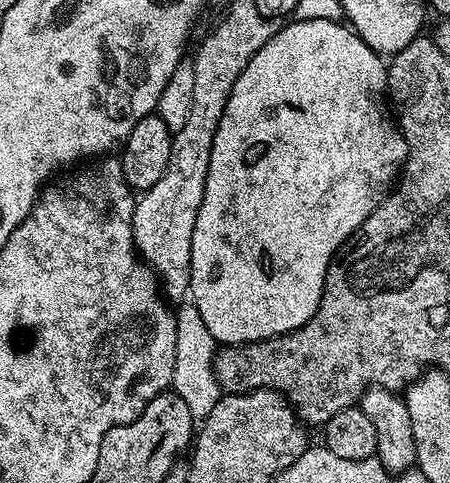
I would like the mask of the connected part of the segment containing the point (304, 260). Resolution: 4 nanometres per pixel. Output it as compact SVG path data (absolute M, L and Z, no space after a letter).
M294 20L291 23L291 26L286 26L283 30L281 27L274 33L268 44L264 44L264 48L260 48L260 52L256 52L256 56L248 60L228 96L228 104L224 104L224 116L220 116L220 124L212 140L212 156L208 160L208 176L204 180L204 200L200 200L200 212L196 216L196 228L192 232L188 298L200 310L208 332L222 346L263 342L266 338L275 338L308 324L320 304L326 270L334 259L334 253L347 238L358 231L360 224L364 224L368 216L372 216L372 212L390 193L402 167L406 165L406 141L395 119L388 113L387 67L383 59L371 46L364 44L359 34L355 34L349 25L341 21Z

